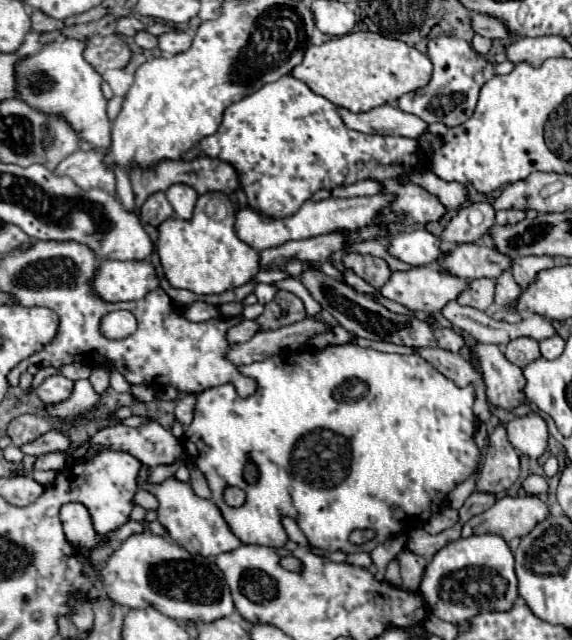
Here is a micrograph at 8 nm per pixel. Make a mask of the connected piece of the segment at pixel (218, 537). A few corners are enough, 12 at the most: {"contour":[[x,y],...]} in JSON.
{"contour":[[171,477],[139,487],[159,499],[159,523],[191,555],[235,551],[227,529],[213,501]]}

